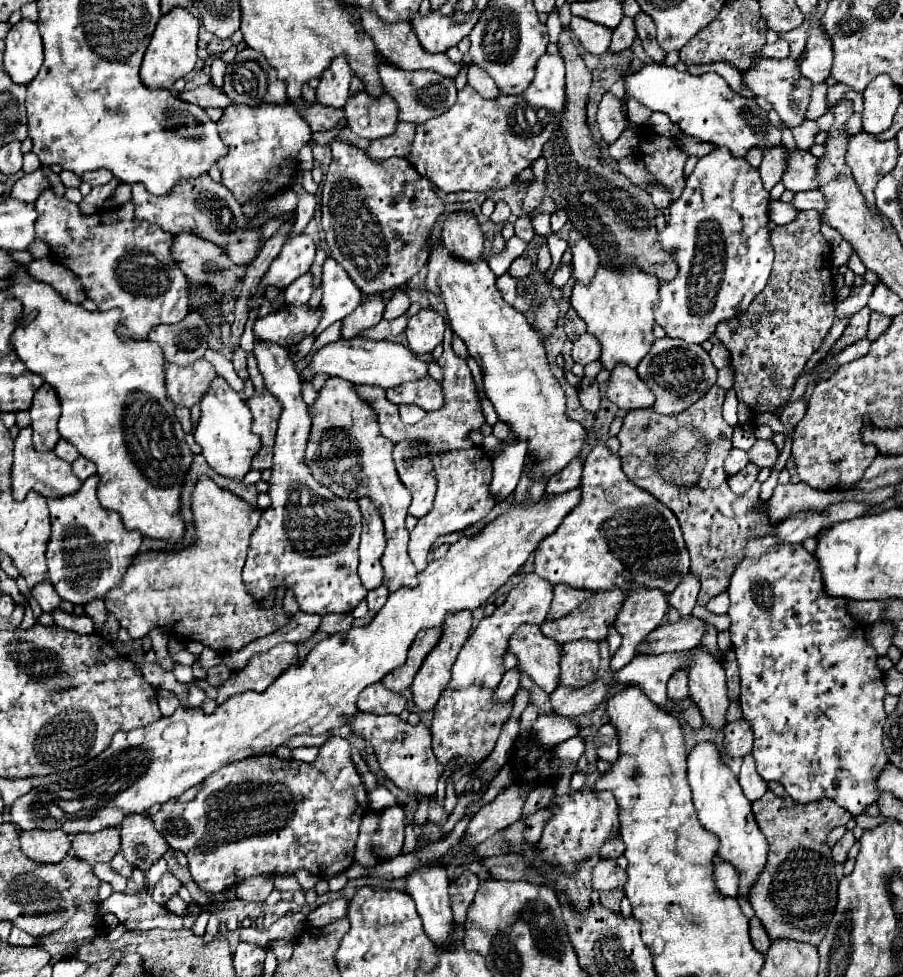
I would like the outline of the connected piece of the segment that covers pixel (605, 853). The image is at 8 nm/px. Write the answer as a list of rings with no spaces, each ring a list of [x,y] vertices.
[[[619,837],[607,841],[607,843],[603,845],[601,853],[599,853],[601,859],[613,859],[613,861],[617,861],[621,855],[623,855],[623,843],[621,843]]]

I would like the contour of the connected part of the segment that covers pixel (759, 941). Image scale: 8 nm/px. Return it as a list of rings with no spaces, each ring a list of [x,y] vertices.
[[[757,917],[751,919],[749,925],[751,925],[751,941],[753,941],[753,947],[755,947],[759,953],[765,955],[765,951],[769,949],[769,943],[771,943],[771,939],[769,939],[765,927],[761,925],[761,921],[759,921]]]

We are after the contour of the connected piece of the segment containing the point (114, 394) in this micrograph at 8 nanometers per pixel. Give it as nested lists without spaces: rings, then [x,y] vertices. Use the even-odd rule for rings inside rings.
[[[21,267],[11,279],[13,285],[9,287],[9,291],[23,303],[25,311],[37,311],[37,319],[23,323],[13,333],[13,347],[27,369],[41,375],[45,383],[49,383],[57,391],[63,409],[63,415],[59,419],[59,435],[75,445],[75,449],[85,459],[97,465],[97,475],[101,479],[97,493],[101,505],[105,509],[117,511],[123,519],[125,529],[139,531],[141,535],[151,539],[179,543],[185,533],[185,521],[179,515],[181,487],[193,463],[193,453],[201,454],[202,449],[192,434],[181,429],[181,423],[175,417],[175,405],[165,389],[165,361],[161,349],[151,341],[123,343],[115,331],[119,325],[117,309],[93,313],[85,311],[81,305],[65,301],[51,285],[35,281],[25,271],[25,267]]]

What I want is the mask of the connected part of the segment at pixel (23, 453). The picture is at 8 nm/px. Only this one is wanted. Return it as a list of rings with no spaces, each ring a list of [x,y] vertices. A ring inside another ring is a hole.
[[[31,427],[21,429],[19,437],[15,439],[15,461],[13,461],[13,471],[11,471],[11,481],[13,481],[13,499],[21,501],[29,491],[35,491],[43,497],[65,497],[65,495],[75,495],[81,487],[81,481],[71,473],[71,465],[63,463],[53,451],[49,453],[39,453],[33,447],[31,441]]]

